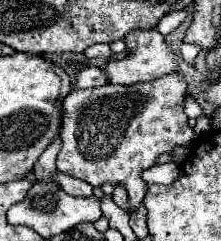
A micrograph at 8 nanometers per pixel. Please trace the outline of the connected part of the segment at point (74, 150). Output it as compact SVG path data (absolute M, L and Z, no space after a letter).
M179 73L129 87L107 83L93 89L73 89L63 101L63 145L57 155L59 173L83 179L93 187L105 183L121 185L129 193L131 209L135 209L149 189L141 179L141 171L153 167L161 153L171 153L175 147L195 141L183 111L185 93L187 83Z

